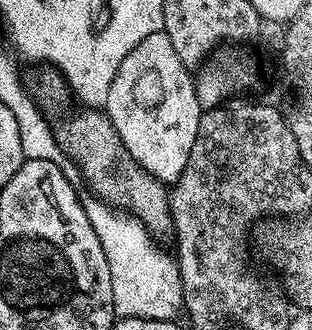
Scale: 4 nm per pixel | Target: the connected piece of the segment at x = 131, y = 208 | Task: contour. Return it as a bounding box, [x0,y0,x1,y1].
[56,107,173,235]

